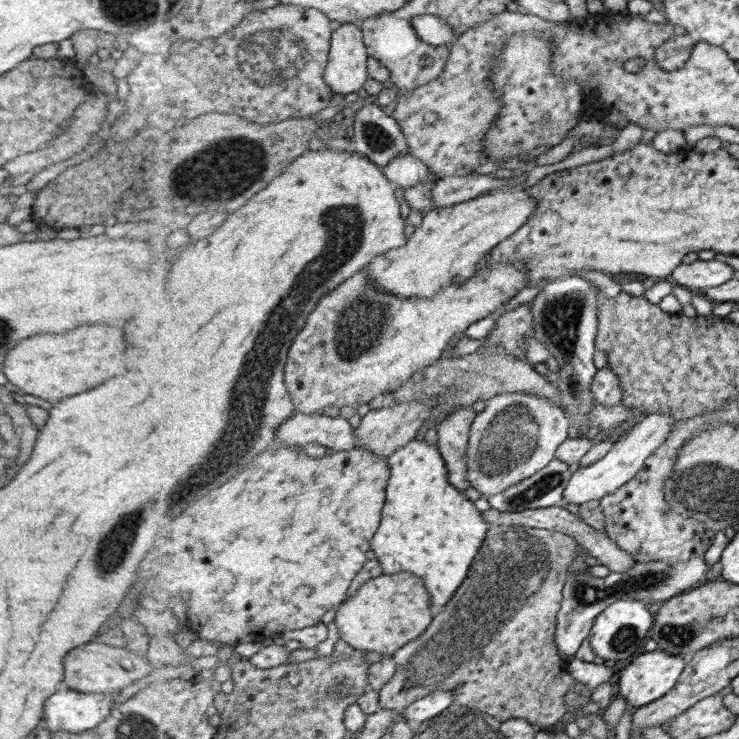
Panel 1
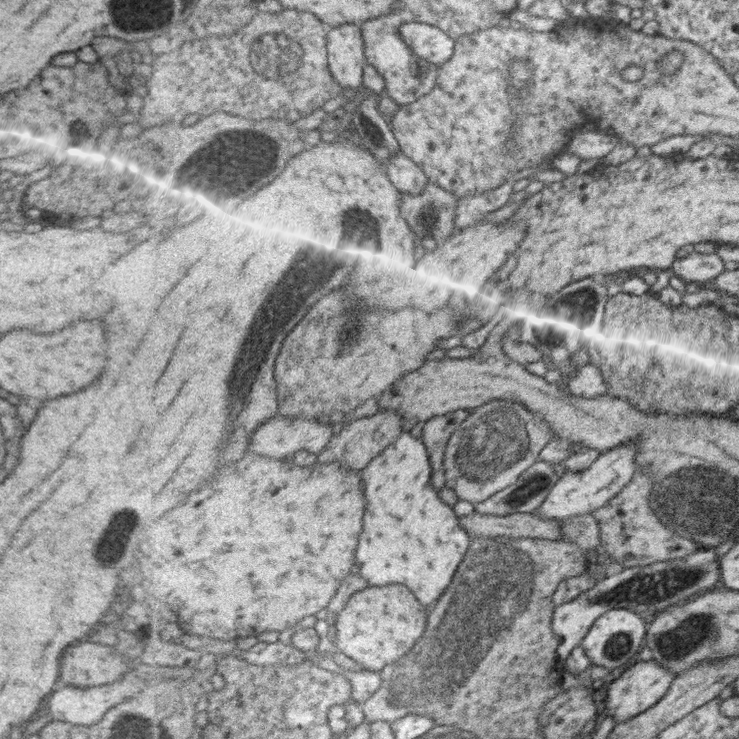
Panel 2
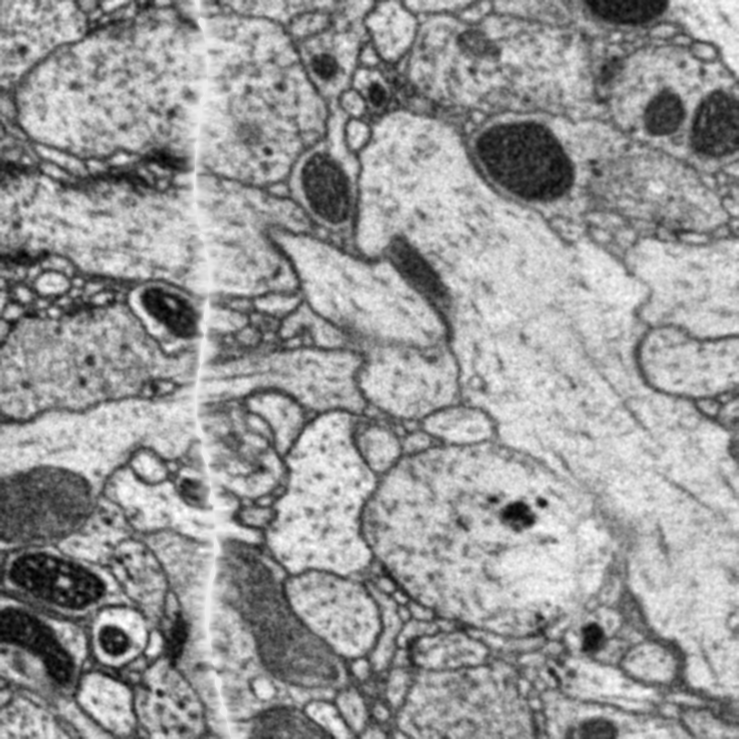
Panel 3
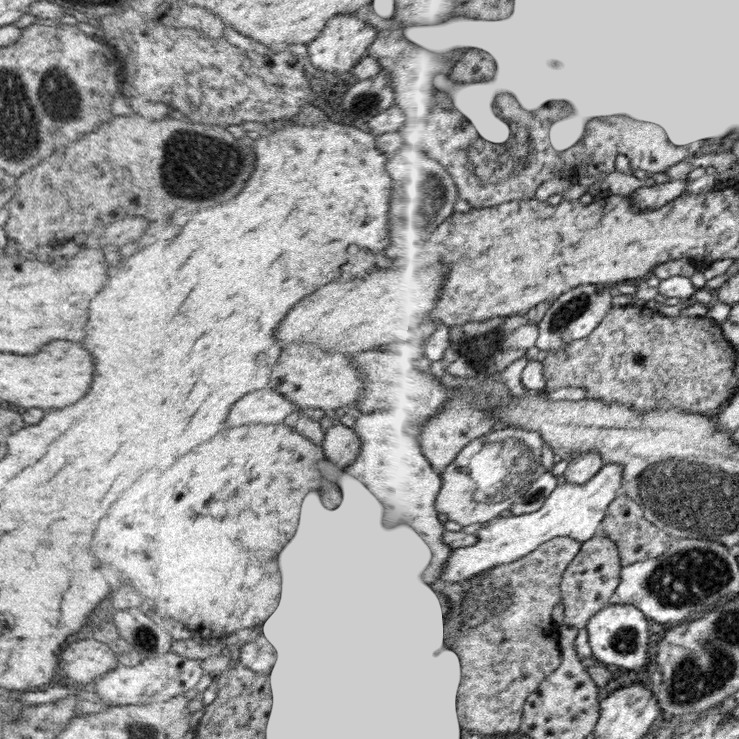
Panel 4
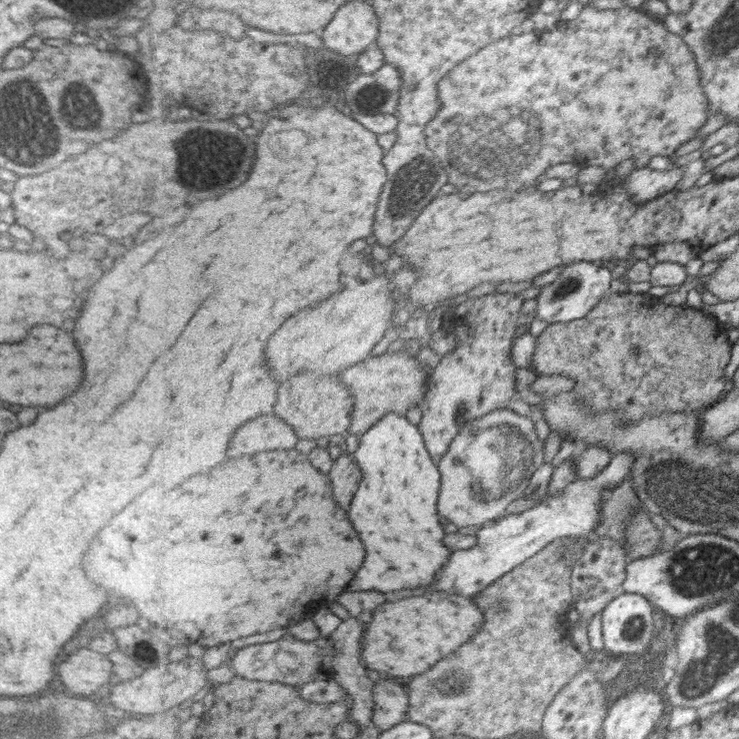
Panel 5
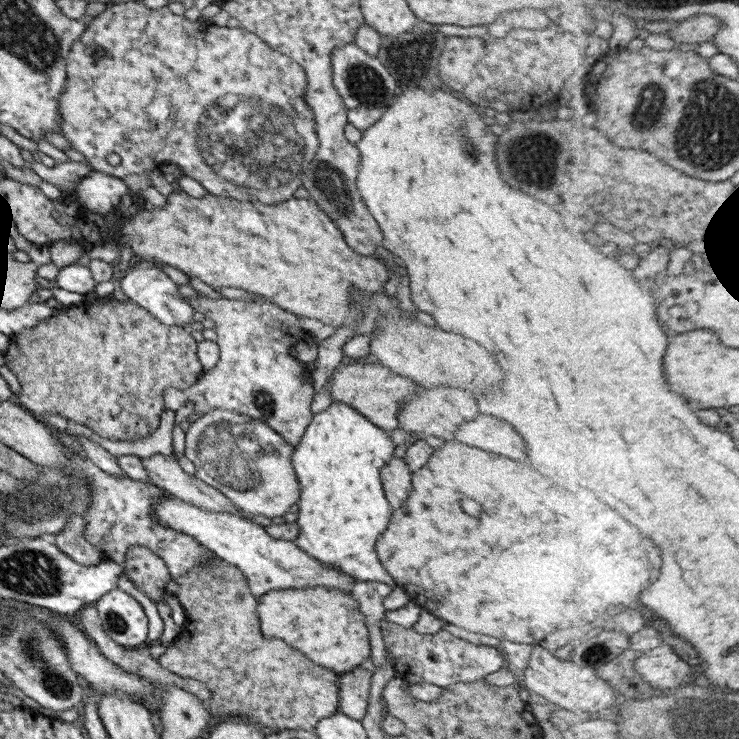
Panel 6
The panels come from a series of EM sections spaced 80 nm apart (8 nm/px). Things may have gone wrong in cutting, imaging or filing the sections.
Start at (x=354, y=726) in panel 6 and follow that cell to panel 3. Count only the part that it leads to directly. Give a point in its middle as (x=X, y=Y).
(x=325, y=714)

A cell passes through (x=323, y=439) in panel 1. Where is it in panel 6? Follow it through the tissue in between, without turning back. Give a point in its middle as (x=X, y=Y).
(x=486, y=433)

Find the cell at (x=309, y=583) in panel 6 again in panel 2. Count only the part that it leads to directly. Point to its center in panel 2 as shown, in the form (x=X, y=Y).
(x=579, y=493)

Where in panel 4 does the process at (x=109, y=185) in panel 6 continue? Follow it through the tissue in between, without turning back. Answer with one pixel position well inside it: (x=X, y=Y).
(x=651, y=198)

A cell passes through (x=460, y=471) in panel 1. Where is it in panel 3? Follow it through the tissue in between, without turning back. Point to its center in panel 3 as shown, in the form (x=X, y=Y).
(x=286, y=418)

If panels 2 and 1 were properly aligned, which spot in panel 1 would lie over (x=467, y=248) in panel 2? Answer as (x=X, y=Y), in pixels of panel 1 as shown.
(x=453, y=231)

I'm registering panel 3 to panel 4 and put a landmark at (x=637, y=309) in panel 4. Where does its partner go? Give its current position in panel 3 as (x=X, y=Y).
(x=98, y=307)

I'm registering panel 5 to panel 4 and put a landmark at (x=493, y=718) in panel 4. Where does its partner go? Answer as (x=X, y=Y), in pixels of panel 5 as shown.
(x=518, y=724)

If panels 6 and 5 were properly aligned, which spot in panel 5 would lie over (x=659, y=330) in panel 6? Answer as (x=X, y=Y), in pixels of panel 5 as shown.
(x=80, y=324)

